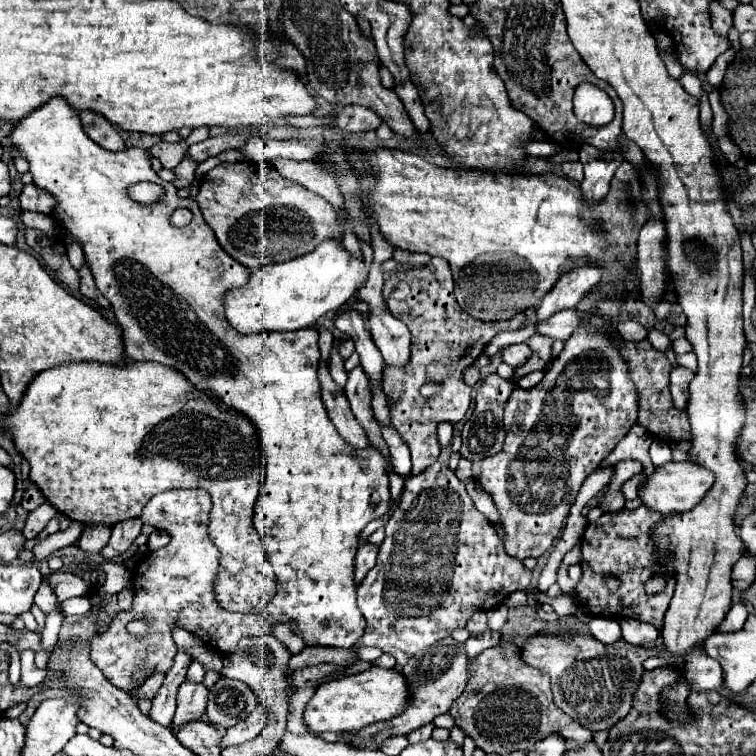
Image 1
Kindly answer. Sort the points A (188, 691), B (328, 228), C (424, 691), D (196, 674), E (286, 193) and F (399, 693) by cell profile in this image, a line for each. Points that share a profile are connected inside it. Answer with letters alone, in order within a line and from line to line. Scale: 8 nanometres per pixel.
A
B E
C
D
F

